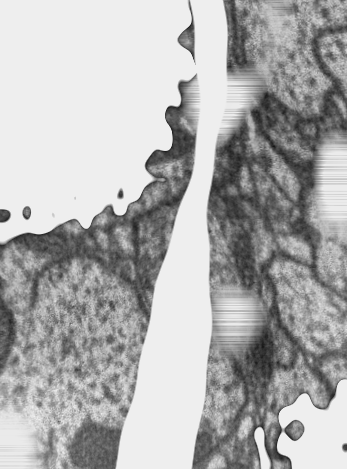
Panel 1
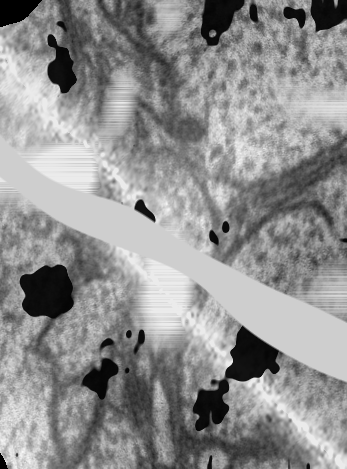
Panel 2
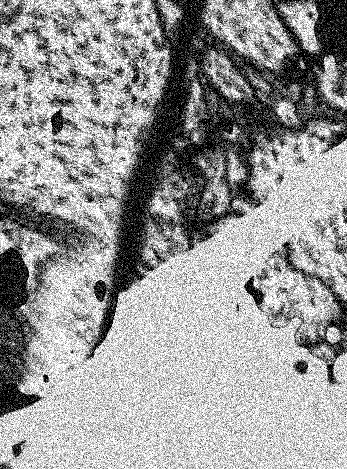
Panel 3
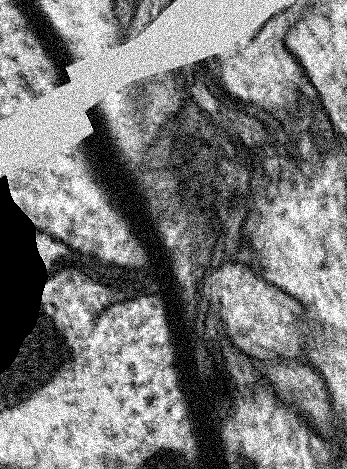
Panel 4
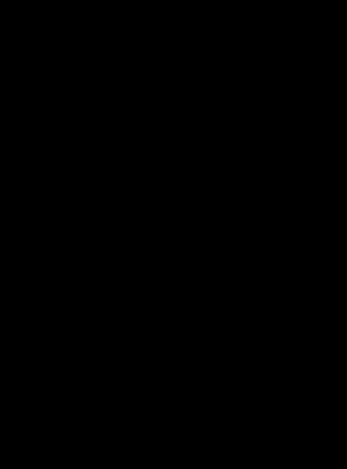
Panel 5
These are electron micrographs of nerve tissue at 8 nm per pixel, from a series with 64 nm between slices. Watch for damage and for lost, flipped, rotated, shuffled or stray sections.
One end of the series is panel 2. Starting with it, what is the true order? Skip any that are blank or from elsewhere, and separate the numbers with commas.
2, 4, 3, 1

